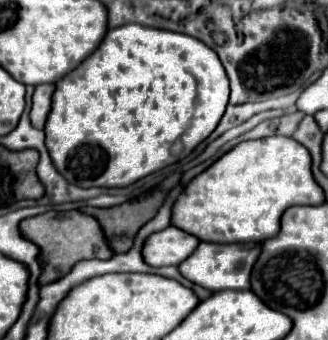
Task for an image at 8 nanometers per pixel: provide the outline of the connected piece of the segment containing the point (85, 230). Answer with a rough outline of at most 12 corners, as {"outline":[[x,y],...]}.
{"outline":[[48,211],[20,221],[40,247],[38,285],[76,261],[108,259],[94,217]]}

